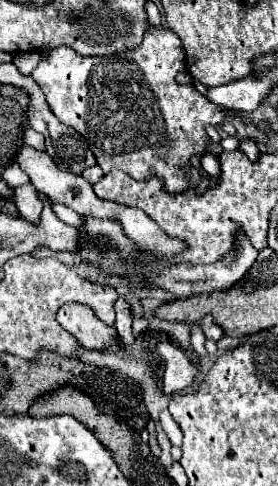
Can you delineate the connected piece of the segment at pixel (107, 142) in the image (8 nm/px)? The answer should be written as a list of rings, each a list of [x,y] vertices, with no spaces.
[[[149,28],[141,46],[137,46],[137,48],[131,50],[131,52],[119,54],[117,58],[115,58],[115,56],[105,56],[105,58],[99,58],[99,56],[95,56],[95,58],[85,58],[85,56],[77,54],[75,50],[71,50],[71,48],[67,48],[67,46],[53,48],[53,50],[49,50],[47,56],[41,58],[39,66],[33,70],[31,76],[33,76],[33,80],[39,84],[39,88],[43,90],[45,100],[47,100],[51,112],[53,112],[63,124],[75,128],[75,130],[87,140],[91,152],[93,152],[95,158],[97,158],[97,164],[101,166],[101,170],[103,170],[105,174],[111,172],[113,168],[117,168],[117,170],[123,170],[125,174],[129,174],[133,180],[149,180],[151,176],[157,176],[157,178],[161,178],[161,180],[165,182],[165,190],[167,190],[167,192],[177,192],[177,190],[181,192],[181,190],[187,188],[185,168],[189,166],[191,156],[193,156],[193,154],[201,154],[201,156],[203,156],[203,154],[209,152],[209,150],[207,150],[209,136],[205,134],[205,124],[213,124],[213,126],[217,126],[217,124],[221,124],[223,118],[225,118],[225,110],[223,110],[221,106],[211,104],[211,102],[209,102],[205,96],[201,96],[195,88],[191,88],[191,86],[179,86],[179,84],[175,82],[177,72],[183,70],[183,68],[185,68],[185,50],[183,50],[183,44],[181,44],[179,36],[177,36],[175,32],[171,32],[171,30],[167,30],[167,28]]]

